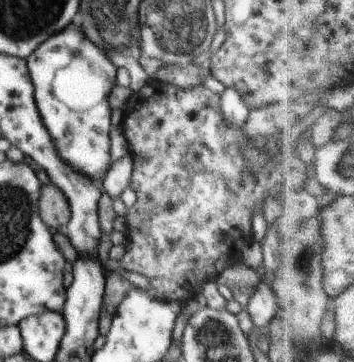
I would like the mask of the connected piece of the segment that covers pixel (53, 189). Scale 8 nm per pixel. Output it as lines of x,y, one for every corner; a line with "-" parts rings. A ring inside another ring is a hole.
51,182
41,185
38,204
40,218
53,232
70,222
69,202
64,193

